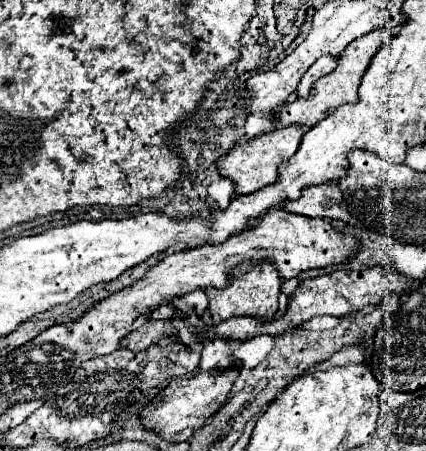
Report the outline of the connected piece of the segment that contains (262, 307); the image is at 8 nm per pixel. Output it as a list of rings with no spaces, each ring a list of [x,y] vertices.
[[[245,261],[245,263],[235,265],[231,275],[233,277],[229,281],[229,287],[223,287],[223,289],[207,287],[205,289],[209,297],[209,313],[211,313],[213,323],[219,323],[219,321],[225,321],[237,315],[255,315],[261,319],[271,319],[277,313],[281,277],[273,261]]]

